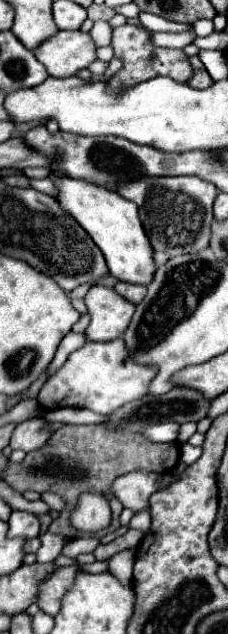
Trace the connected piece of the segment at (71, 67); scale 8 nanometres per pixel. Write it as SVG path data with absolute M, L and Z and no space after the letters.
M58 31L34 49L50 77L72 77L96 59L96 45L88 33Z

